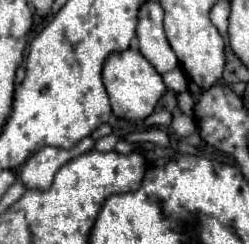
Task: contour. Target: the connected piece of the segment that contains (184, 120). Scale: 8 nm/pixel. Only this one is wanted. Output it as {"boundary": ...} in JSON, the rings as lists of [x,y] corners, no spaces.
{"boundary":[[[175,115],[173,117],[173,123],[171,123],[173,131],[179,135],[179,137],[189,137],[191,133],[195,133],[197,125],[195,125],[195,119],[189,117],[189,115]]]}

